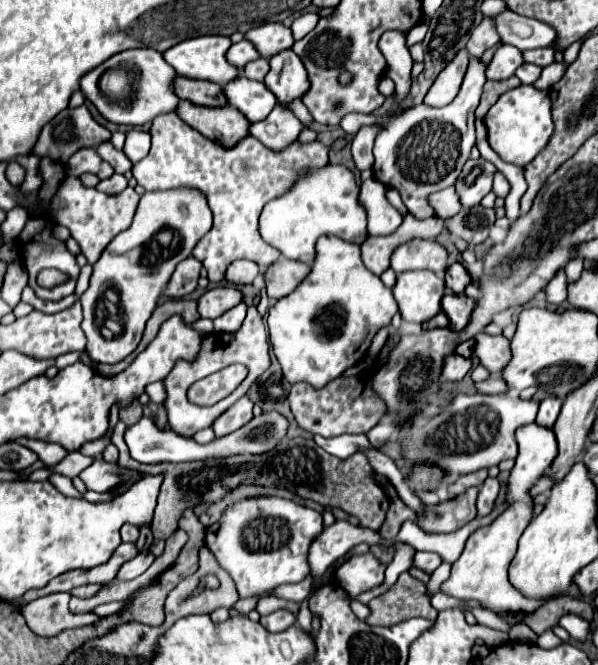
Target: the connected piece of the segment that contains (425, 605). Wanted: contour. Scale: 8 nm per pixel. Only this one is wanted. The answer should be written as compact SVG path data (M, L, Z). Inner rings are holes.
M404 571L386 593L372 599L368 607L370 615L366 617L366 623L384 627L396 625L412 617L424 617L434 621L438 615L438 611L430 605L426 585L414 579L408 571Z

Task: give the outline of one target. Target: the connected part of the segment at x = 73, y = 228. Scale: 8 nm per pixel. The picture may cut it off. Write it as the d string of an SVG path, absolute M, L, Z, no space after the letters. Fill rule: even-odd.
M66 177L58 189L58 197L54 199L54 203L50 207L50 217L58 225L64 225L70 229L70 233L78 241L84 257L92 265L92 263L96 263L100 253L106 249L106 245L120 231L124 231L124 227L130 227L138 199L140 199L140 195L132 187L126 187L118 195L106 195L96 189L84 187L78 177Z

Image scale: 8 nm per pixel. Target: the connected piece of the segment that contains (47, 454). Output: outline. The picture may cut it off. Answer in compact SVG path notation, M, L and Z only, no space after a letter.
M26 437L14 439L14 441L16 443L22 443L28 449L32 449L40 457L40 461L44 461L48 467L54 467L56 463L60 463L66 457L66 449L62 445L56 445L56 443L46 443L46 441L26 439Z

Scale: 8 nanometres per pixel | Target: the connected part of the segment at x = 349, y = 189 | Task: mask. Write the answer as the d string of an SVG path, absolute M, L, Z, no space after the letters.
M324 165L304 171L294 185L280 197L268 201L260 215L262 239L280 251L280 259L312 263L316 255L316 239L336 235L350 243L362 243L368 237L366 209L360 205L360 185L354 173L344 165Z

